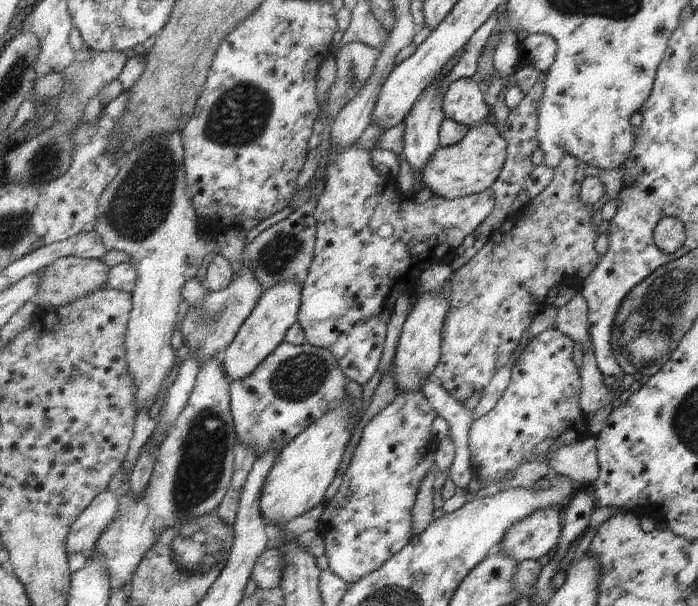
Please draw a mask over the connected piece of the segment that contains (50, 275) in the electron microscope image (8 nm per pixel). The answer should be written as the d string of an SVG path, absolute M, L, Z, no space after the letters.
M76 256L59 258L57 262L39 272L39 292L36 292L37 305L65 306L85 298L91 292L109 288L110 270L111 268L100 259Z

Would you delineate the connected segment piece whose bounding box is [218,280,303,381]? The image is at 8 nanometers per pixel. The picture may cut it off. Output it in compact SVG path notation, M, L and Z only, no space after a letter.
M295 280L277 284L275 288L265 291L259 300L258 307L253 309L253 314L239 329L234 341L218 356L218 359L223 362L225 374L232 381L249 378L255 369L286 340L287 332L298 322L302 298L303 287L299 286Z

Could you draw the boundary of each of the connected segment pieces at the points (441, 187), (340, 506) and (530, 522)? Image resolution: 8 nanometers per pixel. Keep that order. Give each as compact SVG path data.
M483 122L473 126L459 144L439 146L419 178L434 195L451 200L470 197L490 188L504 160L505 142L499 136L497 126Z
M403 392L365 426L360 441L352 454L347 470L342 475L342 483L335 496L325 506L325 514L320 521L320 529L326 542L326 557L329 568L348 584L379 570L415 536L413 530L413 509L419 488L427 478L429 470L435 466L437 438L433 436L433 422L438 412L422 392Z
M555 506L533 510L505 530L497 549L516 563L537 560L553 550L561 530L561 515Z

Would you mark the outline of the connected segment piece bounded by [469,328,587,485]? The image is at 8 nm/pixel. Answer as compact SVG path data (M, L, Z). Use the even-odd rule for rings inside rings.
M556 328L545 329L531 340L525 341L521 348L523 352L510 368L509 382L503 394L483 418L473 422L469 432L472 469L487 482L487 485L494 480L501 480L524 462L543 462L547 452L587 437L585 413L581 412L578 405L580 376L571 361L573 344L570 338Z

